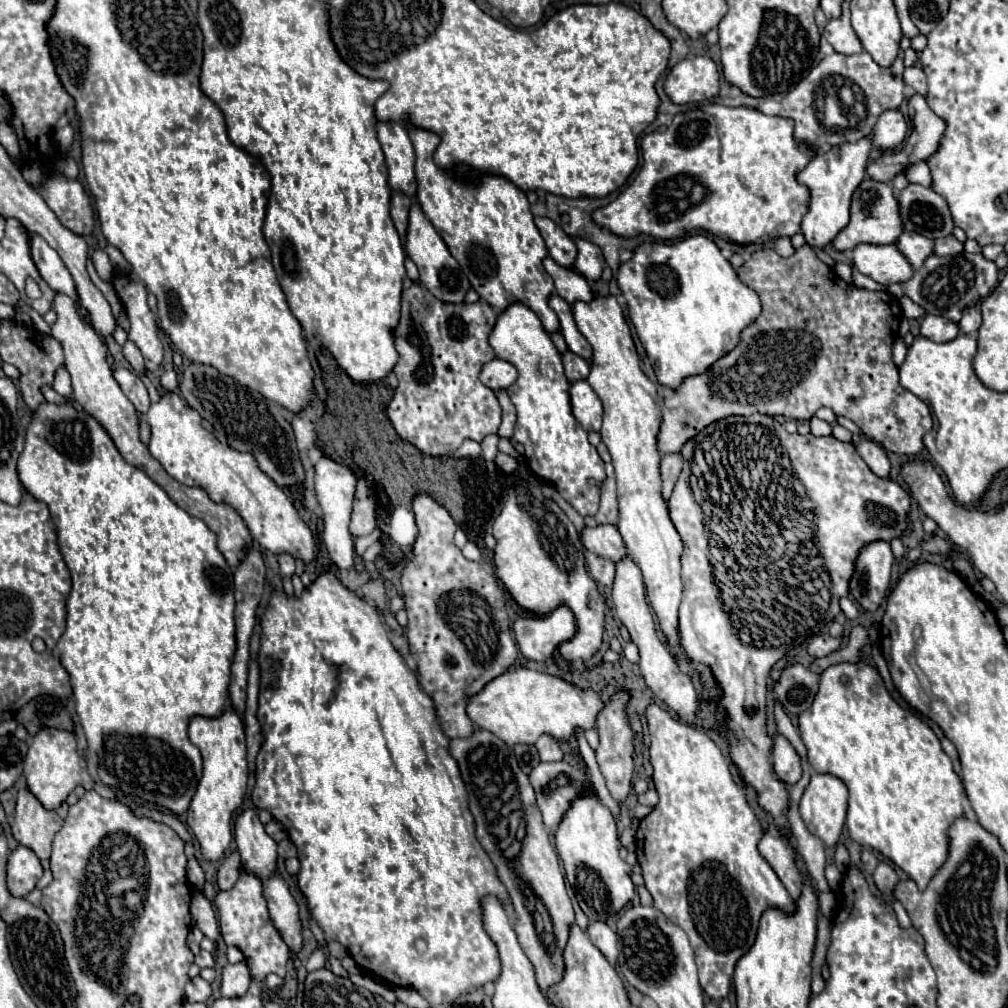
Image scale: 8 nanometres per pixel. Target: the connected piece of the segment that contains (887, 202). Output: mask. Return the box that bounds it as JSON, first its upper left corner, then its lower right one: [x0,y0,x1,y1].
[833,178,901,250]

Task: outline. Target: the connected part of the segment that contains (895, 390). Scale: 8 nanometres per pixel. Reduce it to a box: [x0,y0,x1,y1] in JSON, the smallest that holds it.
[657,244,933,456]

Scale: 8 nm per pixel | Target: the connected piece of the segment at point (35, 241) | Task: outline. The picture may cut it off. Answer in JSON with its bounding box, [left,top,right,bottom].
[29,232,77,300]

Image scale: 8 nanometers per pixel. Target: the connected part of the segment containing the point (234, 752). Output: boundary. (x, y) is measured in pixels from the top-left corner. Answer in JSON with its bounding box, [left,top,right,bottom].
[187,706,247,860]

